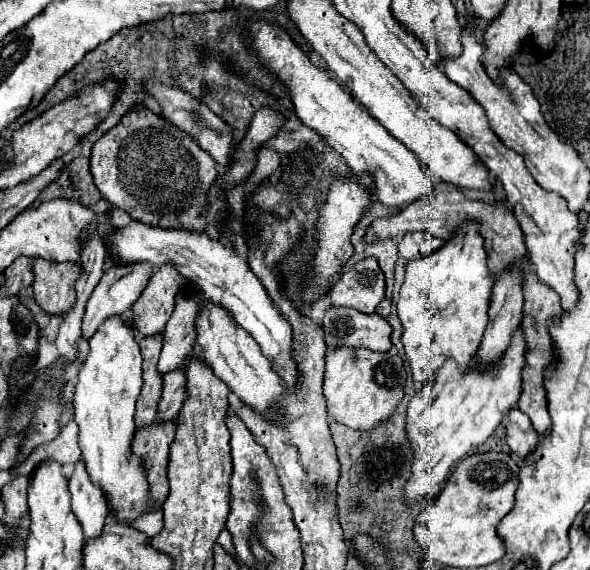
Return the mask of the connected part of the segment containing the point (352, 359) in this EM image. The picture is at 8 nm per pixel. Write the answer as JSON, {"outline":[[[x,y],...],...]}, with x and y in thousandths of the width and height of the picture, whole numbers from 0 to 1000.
{"outline":[[[566,611],[553,618],[549,698],[556,730],[603,754],[627,754],[654,737],[685,695],[688,649],[671,618],[631,618],[620,611]]]}

